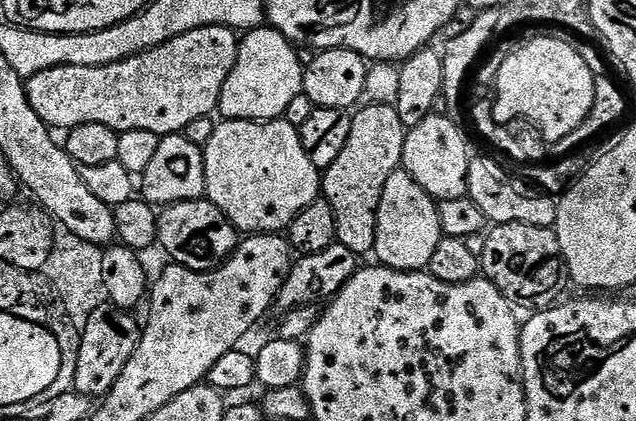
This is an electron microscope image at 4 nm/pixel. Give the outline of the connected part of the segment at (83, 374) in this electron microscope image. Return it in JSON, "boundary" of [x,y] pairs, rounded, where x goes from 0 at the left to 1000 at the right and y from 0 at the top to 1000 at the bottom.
{"boundary":[[[165,720],[145,741],[142,758],[135,758],[135,767],[126,781],[127,815],[115,914],[118,931],[132,941],[160,943],[176,924],[220,812],[223,777],[208,751],[203,736]]]}

